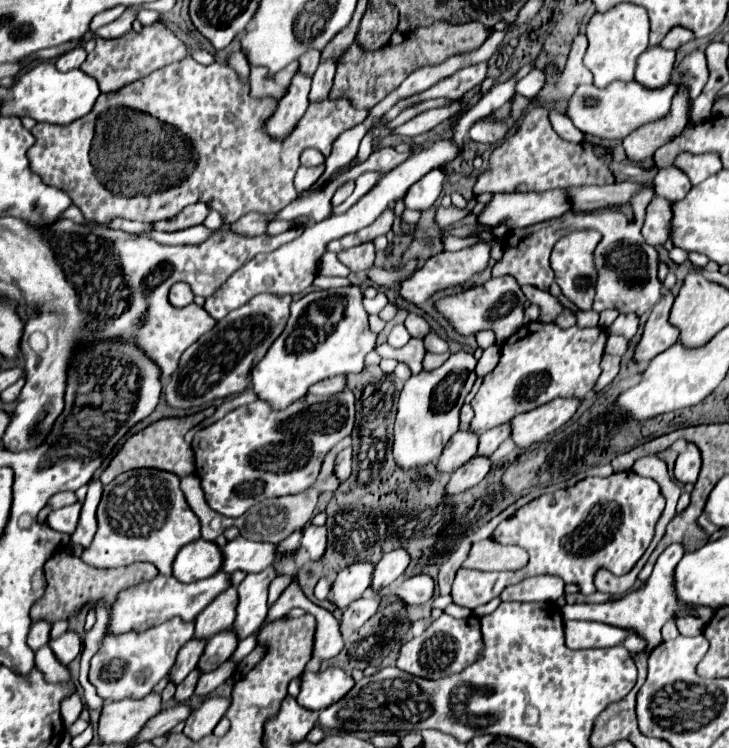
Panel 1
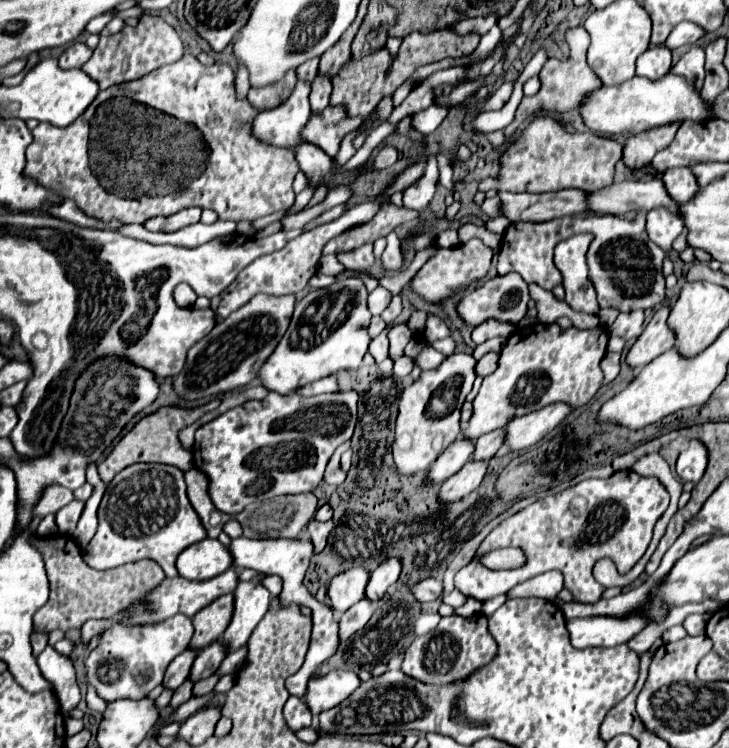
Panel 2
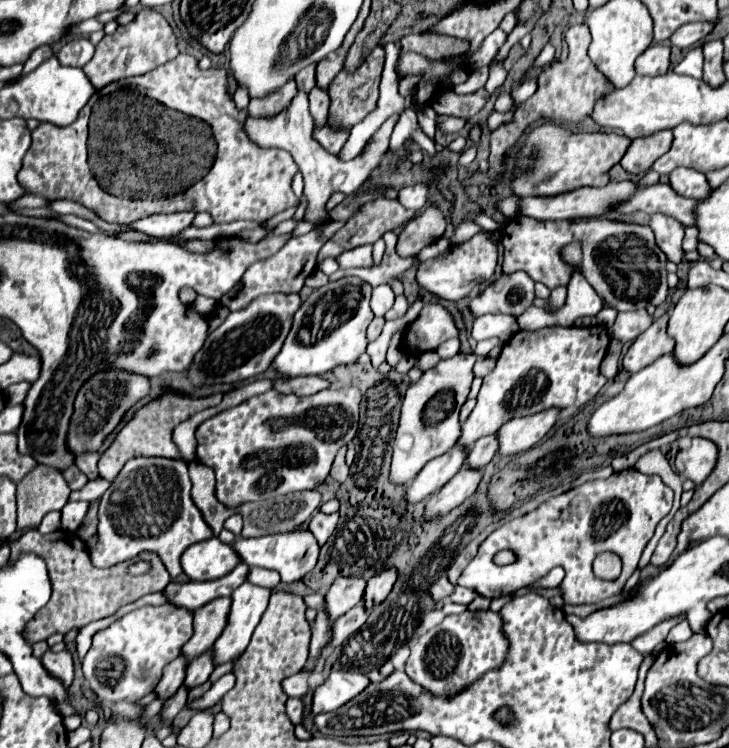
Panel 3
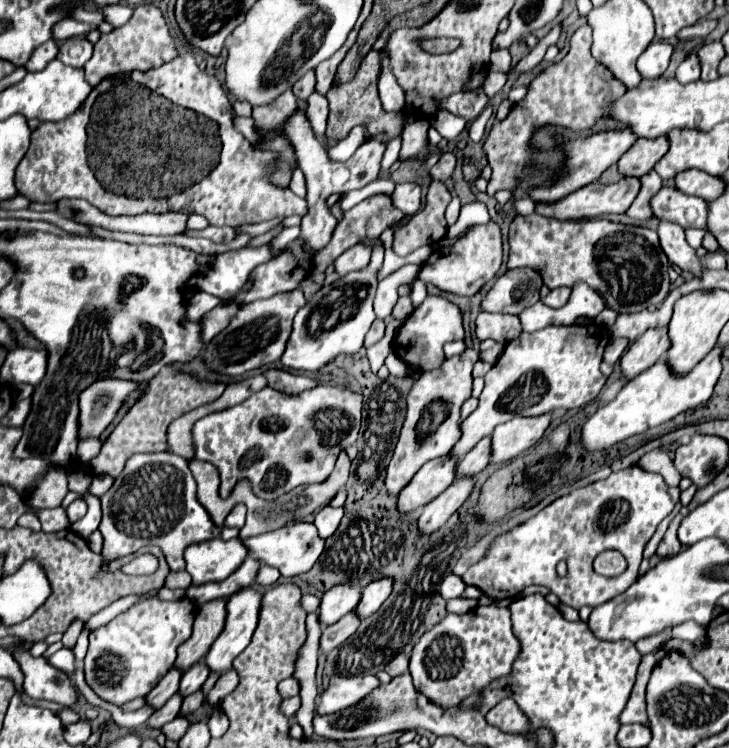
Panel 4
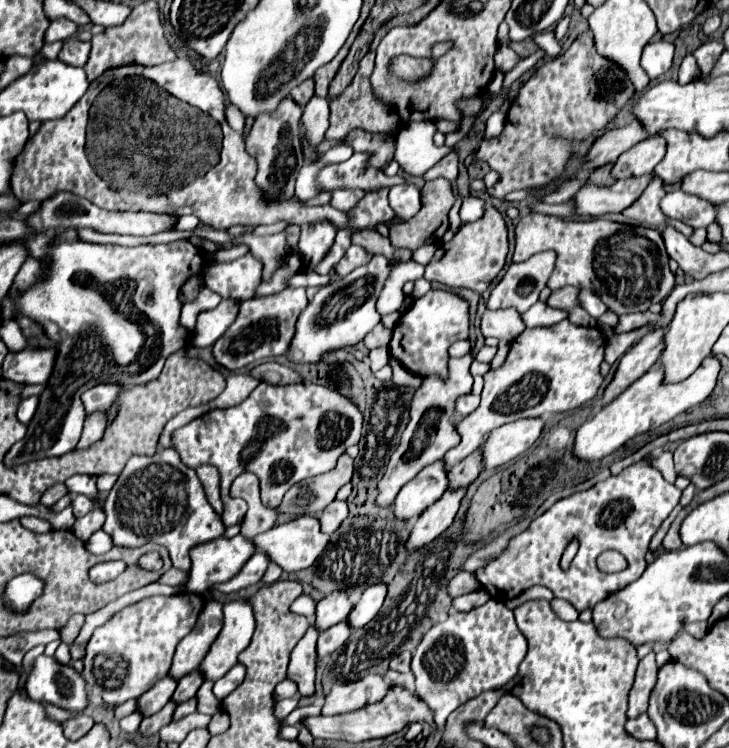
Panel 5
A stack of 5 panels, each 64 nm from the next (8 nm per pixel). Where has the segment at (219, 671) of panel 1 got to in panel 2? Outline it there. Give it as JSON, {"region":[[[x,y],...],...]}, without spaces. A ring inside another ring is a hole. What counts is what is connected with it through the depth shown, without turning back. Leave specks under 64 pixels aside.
{"region":[[[218,676],[204,678],[204,680],[200,680],[200,682],[194,684],[192,694],[194,694],[194,696],[204,696],[204,694],[208,694],[208,692],[212,692],[212,688],[216,686],[216,682],[218,682]]]}

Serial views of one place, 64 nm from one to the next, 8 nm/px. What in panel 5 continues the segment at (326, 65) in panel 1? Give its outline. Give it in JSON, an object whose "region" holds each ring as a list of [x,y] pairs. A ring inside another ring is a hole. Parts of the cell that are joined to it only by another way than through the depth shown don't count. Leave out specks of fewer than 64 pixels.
{"region":[[[314,96],[304,106],[304,114],[300,118],[300,124],[304,128],[308,144],[318,146],[324,140],[324,134],[328,130],[328,100]]]}

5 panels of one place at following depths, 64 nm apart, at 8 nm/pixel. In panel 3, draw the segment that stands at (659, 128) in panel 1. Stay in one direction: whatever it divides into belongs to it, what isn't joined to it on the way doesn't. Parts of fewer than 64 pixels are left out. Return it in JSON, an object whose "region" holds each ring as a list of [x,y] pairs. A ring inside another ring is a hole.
{"region":[[[658,132],[656,136],[644,136],[632,140],[630,148],[626,150],[624,158],[620,160],[620,166],[628,174],[642,174],[652,168],[652,164],[668,152],[672,144],[672,132]]]}

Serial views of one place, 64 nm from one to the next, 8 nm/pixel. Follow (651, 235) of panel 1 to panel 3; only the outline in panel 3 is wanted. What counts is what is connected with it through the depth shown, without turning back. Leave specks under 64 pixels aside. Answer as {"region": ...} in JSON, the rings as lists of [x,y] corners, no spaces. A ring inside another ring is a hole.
{"region":[[[654,214],[650,220],[650,228],[654,230],[656,242],[668,256],[668,260],[672,260],[674,264],[682,264],[686,256],[686,252],[682,250],[684,226],[674,218],[668,218],[664,214]]]}

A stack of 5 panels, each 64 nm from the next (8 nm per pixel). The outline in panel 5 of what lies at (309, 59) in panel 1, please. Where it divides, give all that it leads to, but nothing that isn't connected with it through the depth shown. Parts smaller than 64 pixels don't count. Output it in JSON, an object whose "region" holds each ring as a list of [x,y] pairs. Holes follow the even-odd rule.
{"region":[[[306,80],[300,86],[296,86],[292,90],[292,98],[296,100],[296,104],[300,104],[304,108],[304,104],[308,104],[308,100],[314,96],[314,80]]]}

